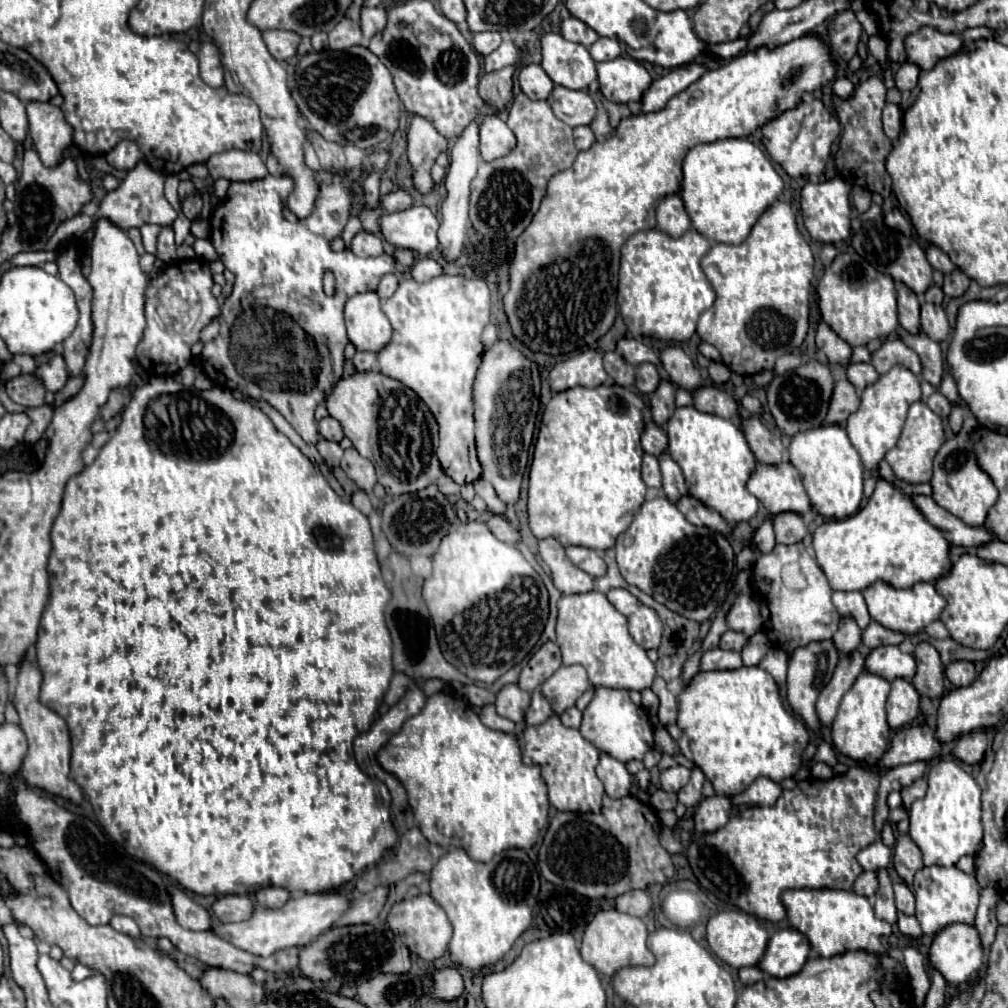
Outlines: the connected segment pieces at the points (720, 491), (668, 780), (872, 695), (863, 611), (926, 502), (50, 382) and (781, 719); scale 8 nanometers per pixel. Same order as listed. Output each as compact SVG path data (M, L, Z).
M687 406L677 408L671 416L667 422L667 436L667 452L681 466L693 498L717 510L727 522L747 522L757 514L759 502L747 492L747 480L751 478L757 460L739 426L735 426L731 420Z
M685 766L667 768L659 774L659 790L677 792L679 788L683 788L689 782L689 776L691 776L691 770Z
M867 670L861 672L861 676L851 686L851 690L843 696L839 712L833 720L833 744L841 754L849 756L851 760L869 762L869 764L875 764L883 756L891 736L885 712L885 700L889 696L889 690L891 684L885 678L871 674Z
M833 592L833 604L837 606L841 616L853 616L861 630L871 624L871 616L867 612L867 604L861 592Z
M913 496L915 504L919 506L919 510L925 514L925 518L937 526L943 536L953 544L953 546L963 546L963 548L977 548L977 546L985 546L991 540L997 540L993 536L993 532L989 532L989 528L985 526L969 526L963 520L959 520L957 516L953 516L951 512L947 512L945 508L941 508L933 498L929 496Z
M53 356L49 362L41 364L41 366L37 368L37 374L41 376L45 388L51 390L51 392L63 390L63 386L65 386L67 380L69 380L69 370L67 370L67 366L65 366L63 356Z
M759 666L699 672L693 682L679 694L677 726L683 730L683 736L679 738L681 754L703 770L705 778L713 784L715 794L721 796L735 796L743 792L759 776L771 778L773 782L795 776L795 772L801 768L801 754L809 744L807 726L791 710L785 708L777 682Z

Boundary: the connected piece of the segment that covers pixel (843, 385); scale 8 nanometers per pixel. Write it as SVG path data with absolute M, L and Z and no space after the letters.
M837 380L833 398L831 398L831 406L829 406L829 414L827 414L827 422L845 426L847 418L853 412L857 412L859 402L861 402L861 398L859 398L857 390L853 388L853 384L849 380Z

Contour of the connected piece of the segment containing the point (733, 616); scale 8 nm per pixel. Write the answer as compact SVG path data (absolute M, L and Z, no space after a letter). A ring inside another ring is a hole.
M739 594L733 602L733 608L727 616L727 624L735 632L743 632L747 636L753 636L763 628L761 610L759 604L749 594Z

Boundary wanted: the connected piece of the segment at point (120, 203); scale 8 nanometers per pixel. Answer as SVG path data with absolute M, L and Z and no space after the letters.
M139 160L137 166L127 172L121 186L107 192L107 196L101 200L99 210L93 216L93 220L105 216L111 222L115 222L117 226L121 226L123 230L133 228L133 226L143 226L143 224L159 224L159 226L173 224L177 214L171 204L165 200L163 184L165 184L165 174L153 170L145 160Z

